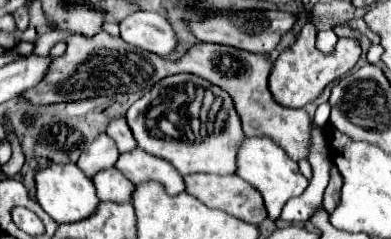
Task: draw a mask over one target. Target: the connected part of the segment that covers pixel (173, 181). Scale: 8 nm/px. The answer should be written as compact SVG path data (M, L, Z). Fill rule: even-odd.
M134 147L130 153L122 153L116 161L116 167L134 183L140 185L144 181L158 181L166 187L170 195L184 191L182 175L164 159L144 153L140 147Z

